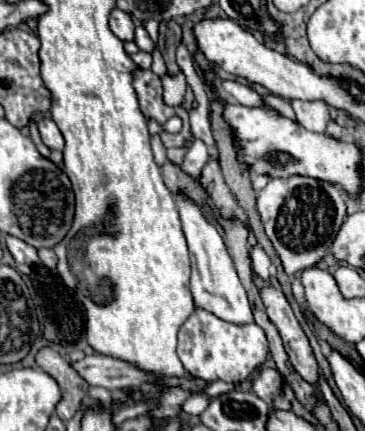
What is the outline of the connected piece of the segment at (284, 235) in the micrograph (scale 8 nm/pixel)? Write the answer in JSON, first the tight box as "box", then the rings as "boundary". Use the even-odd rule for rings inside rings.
{"box":[258,176,346,276],"boundary":[[[306,176],[272,178],[266,188],[258,192],[258,212],[286,274],[294,276],[306,268],[316,266],[328,254],[346,218],[346,202],[340,188],[330,182]]]}

